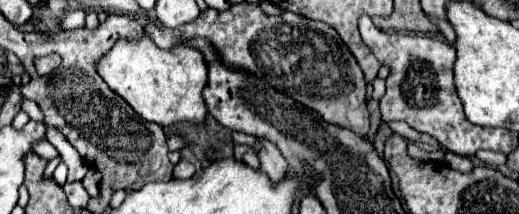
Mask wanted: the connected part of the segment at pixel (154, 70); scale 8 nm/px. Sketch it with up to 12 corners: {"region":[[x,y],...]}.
{"region":[[122,39],[98,73],[146,121],[206,125],[202,51]]}

